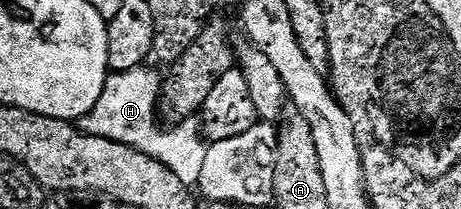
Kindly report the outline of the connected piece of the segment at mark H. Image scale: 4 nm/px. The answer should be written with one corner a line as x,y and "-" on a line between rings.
144,65
132,71
108,74
103,95
97,101
95,108
78,120
77,126
86,135
105,137
109,141
124,143
155,158
173,172
180,184
198,184
208,149
208,144
201,134
200,120
194,117
170,129
161,126
157,118
161,76
159,77
157,72
150,71
149,68
150,66

